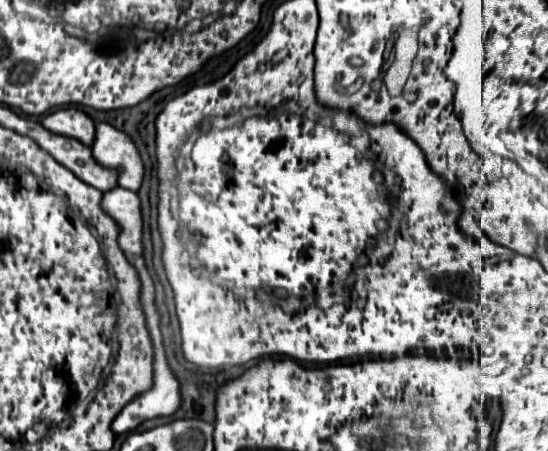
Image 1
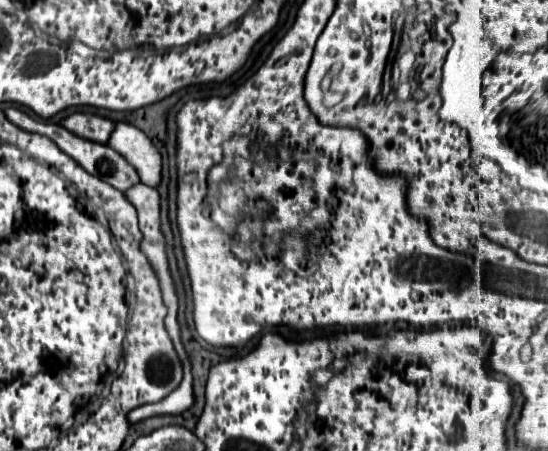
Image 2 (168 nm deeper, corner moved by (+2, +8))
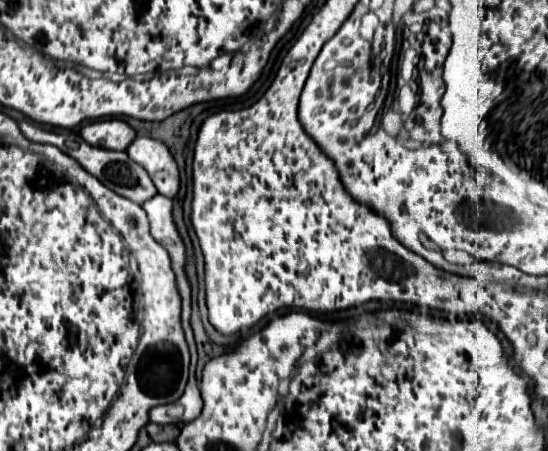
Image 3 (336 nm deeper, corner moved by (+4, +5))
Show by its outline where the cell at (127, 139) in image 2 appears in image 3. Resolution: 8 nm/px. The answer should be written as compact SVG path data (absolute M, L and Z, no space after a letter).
M135 137L127 147L127 155L149 171L151 181L155 183L161 195L169 199L177 195L179 191L177 163L173 161L169 149L161 141L151 137Z

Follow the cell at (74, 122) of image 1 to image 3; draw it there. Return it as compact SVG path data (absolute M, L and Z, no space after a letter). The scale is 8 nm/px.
M121 119L93 121L81 127L79 133L93 147L103 147L103 149L113 149L113 151L125 151L131 139L135 137L135 131Z

